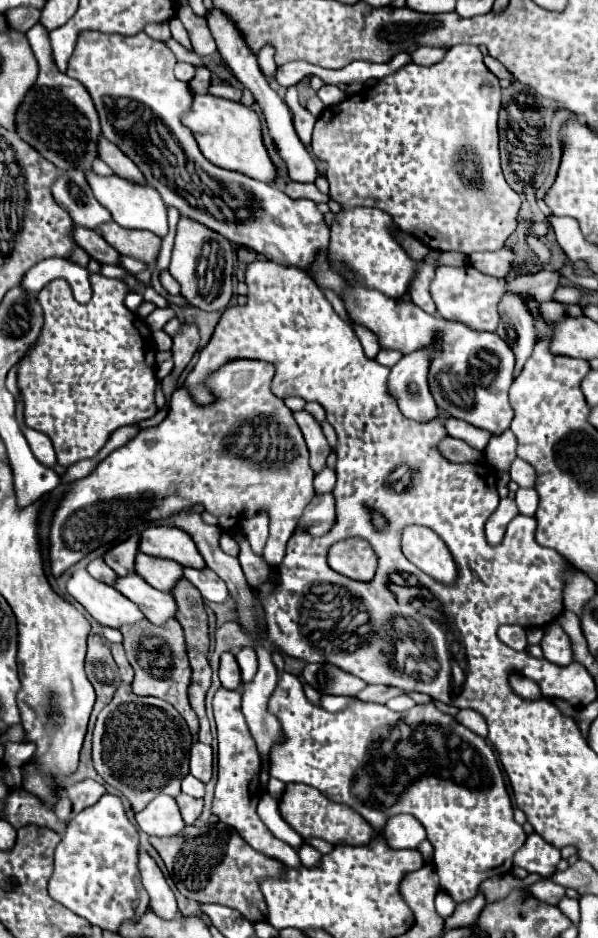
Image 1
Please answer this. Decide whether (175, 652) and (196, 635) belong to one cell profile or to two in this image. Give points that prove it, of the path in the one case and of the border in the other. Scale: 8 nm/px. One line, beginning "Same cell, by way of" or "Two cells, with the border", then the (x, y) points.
Two cells, with the border (175, 618), (182, 625), (186, 639), (186, 650), (192, 669), (191, 682), (187, 691), (189, 703), (198, 717), (198, 729)

